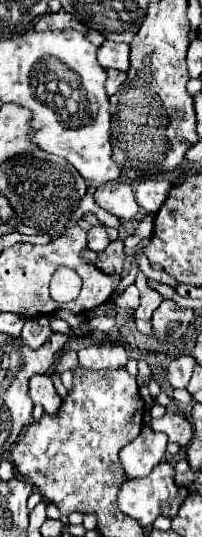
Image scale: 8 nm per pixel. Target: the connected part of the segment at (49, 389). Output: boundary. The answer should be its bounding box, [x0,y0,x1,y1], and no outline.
[28,375,62,413]

